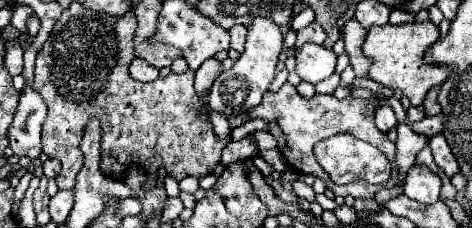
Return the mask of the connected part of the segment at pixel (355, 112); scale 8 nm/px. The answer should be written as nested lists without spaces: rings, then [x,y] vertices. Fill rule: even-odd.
[[[284,83],[280,91],[276,93],[266,93],[262,103],[258,107],[254,107],[252,111],[248,111],[248,115],[252,119],[264,119],[270,125],[270,133],[276,137],[278,141],[278,151],[284,155],[284,159],[300,173],[310,173],[314,177],[320,177],[326,181],[326,187],[334,191],[334,195],[352,195],[354,199],[362,199],[366,201],[366,209],[368,211],[378,211],[378,203],[374,199],[374,195],[382,189],[382,185],[368,185],[364,181],[354,181],[350,185],[336,185],[330,183],[328,175],[324,173],[324,169],[320,169],[312,149],[314,143],[334,137],[338,133],[350,133],[362,141],[372,143],[374,147],[382,147],[384,141],[388,141],[388,135],[378,131],[378,127],[374,125],[374,117],[366,117],[364,109],[366,107],[374,107],[378,109],[376,99],[356,99],[356,97],[346,97],[346,99],[336,99],[334,95],[314,95],[312,99],[304,99],[298,95],[296,87],[290,83]]]

